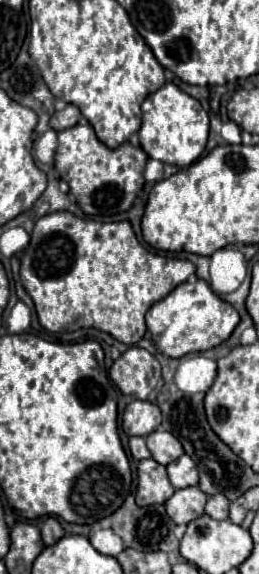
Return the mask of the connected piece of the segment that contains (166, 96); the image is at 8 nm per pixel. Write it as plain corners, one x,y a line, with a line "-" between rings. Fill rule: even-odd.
165,83
141,103
141,111
143,125
139,129
139,141
151,159
189,167
201,157
209,135
209,117
197,99
181,91
175,83

